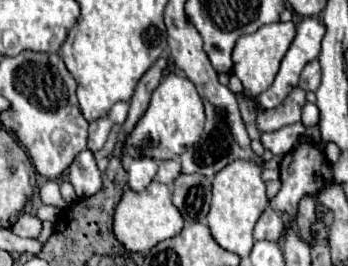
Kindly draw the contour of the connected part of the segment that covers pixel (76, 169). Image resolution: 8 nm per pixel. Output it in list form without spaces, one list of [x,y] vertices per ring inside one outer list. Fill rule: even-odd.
[[[86,149],[74,159],[68,181],[74,185],[74,191],[80,199],[92,197],[98,193],[98,189],[102,189],[102,171],[98,169],[92,151]]]

